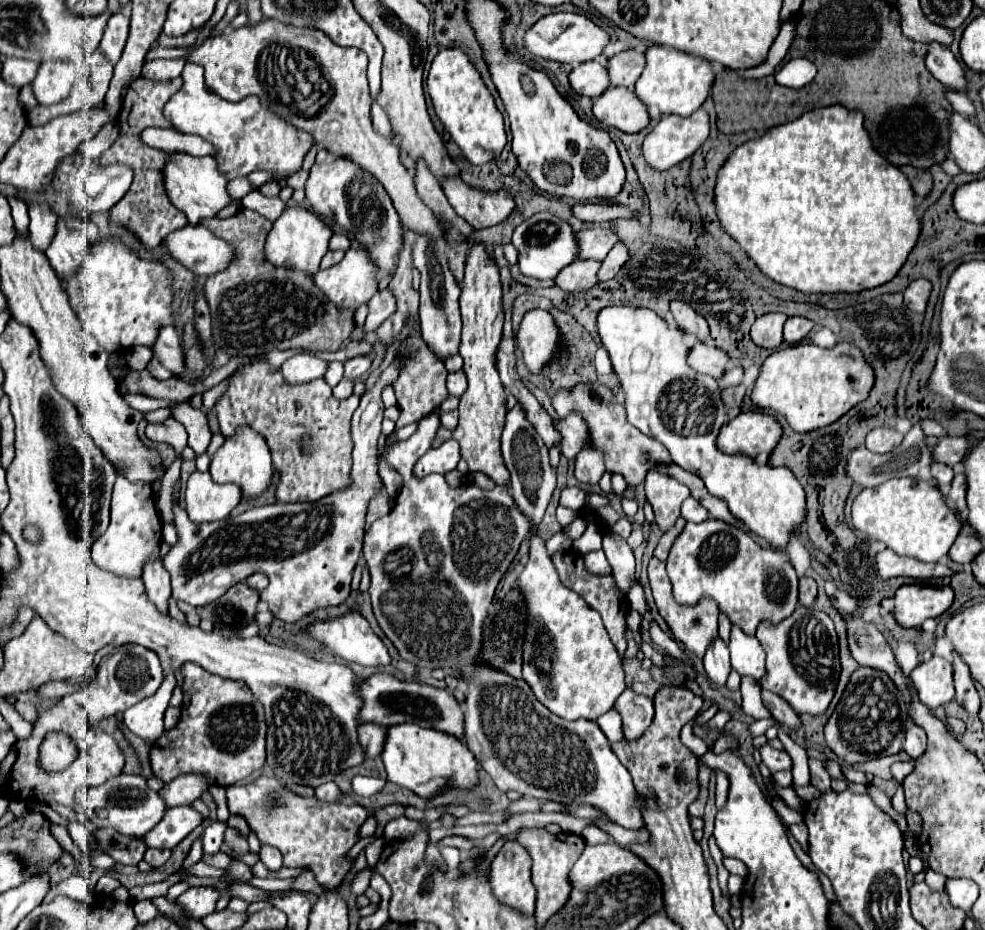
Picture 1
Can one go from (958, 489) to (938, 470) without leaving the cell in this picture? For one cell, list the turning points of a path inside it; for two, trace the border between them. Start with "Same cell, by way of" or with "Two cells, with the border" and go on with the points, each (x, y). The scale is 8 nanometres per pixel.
Two cells, with the border (946, 495), (947, 492), (949, 492), (949, 490), (951, 489), (951, 482), (954, 478), (956, 470)

